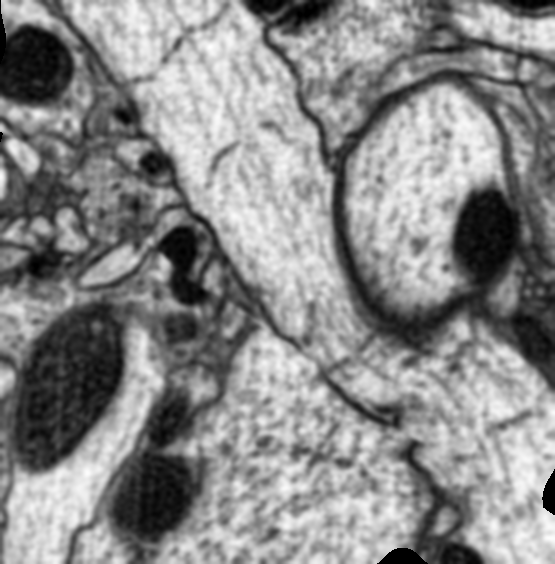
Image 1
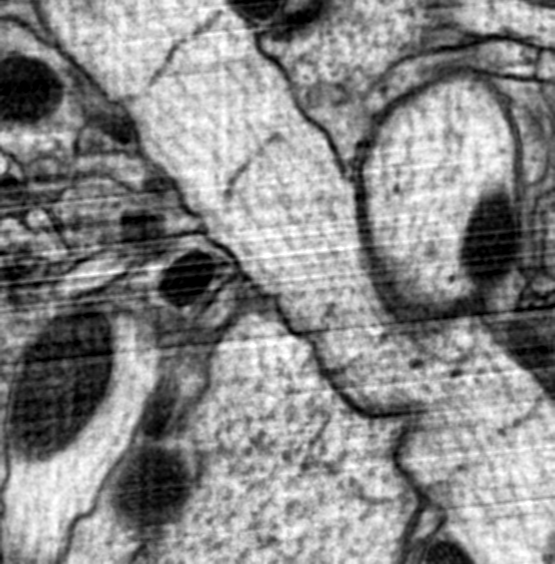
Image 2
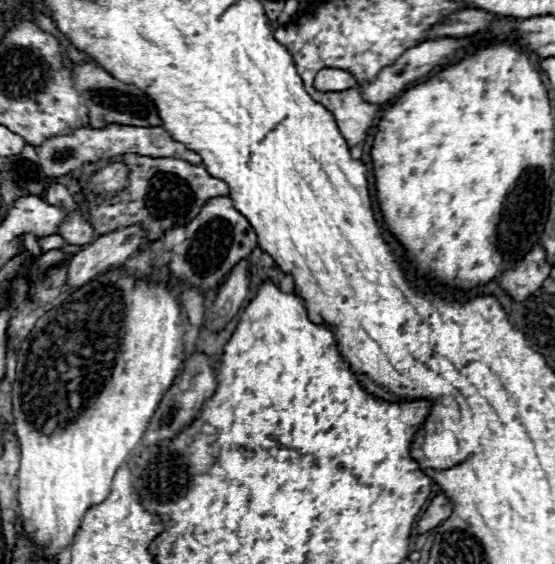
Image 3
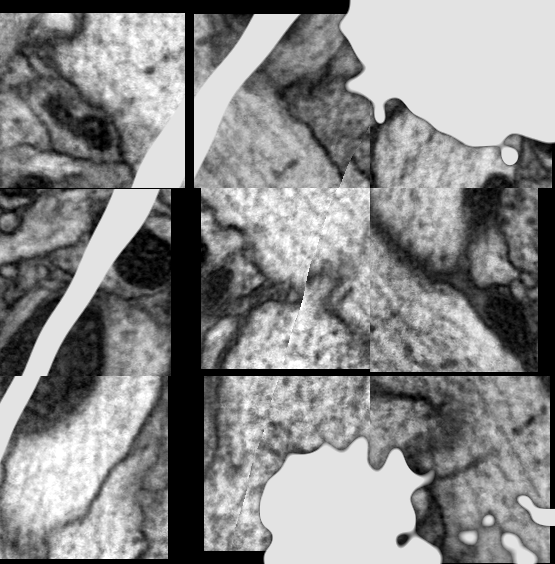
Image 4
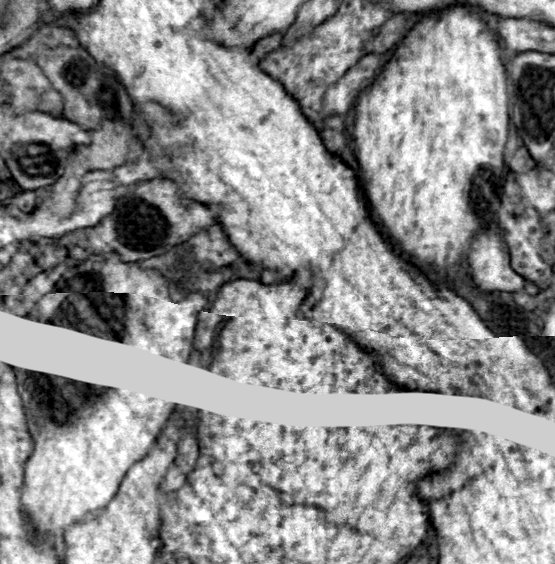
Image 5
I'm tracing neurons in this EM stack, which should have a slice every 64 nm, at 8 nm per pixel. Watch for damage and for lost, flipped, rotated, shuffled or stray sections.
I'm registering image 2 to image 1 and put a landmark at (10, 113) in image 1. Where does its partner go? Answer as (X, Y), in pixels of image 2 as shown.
(0, 136)

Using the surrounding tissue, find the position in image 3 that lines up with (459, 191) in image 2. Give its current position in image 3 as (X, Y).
(492, 175)

